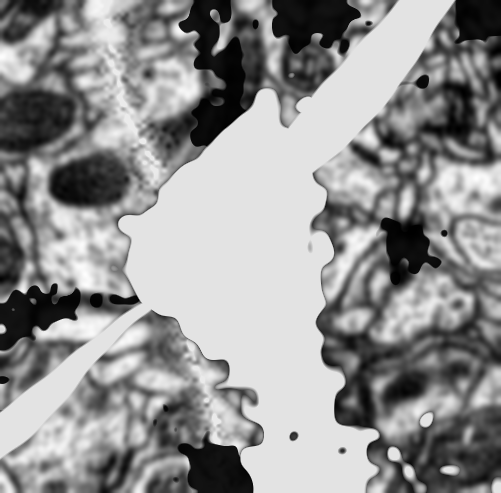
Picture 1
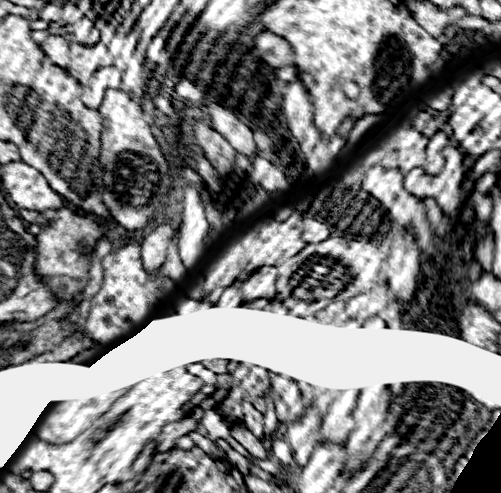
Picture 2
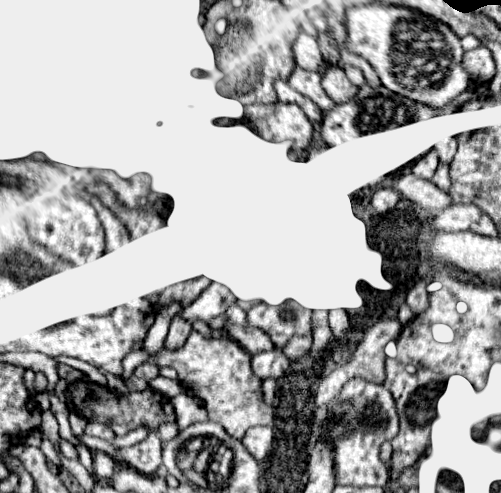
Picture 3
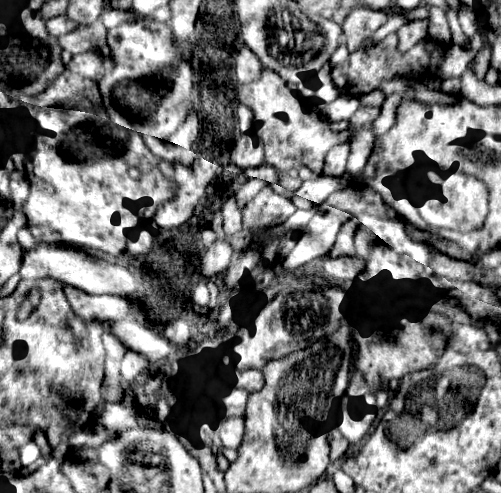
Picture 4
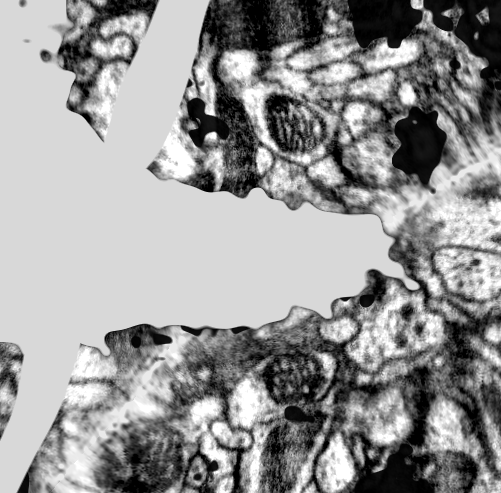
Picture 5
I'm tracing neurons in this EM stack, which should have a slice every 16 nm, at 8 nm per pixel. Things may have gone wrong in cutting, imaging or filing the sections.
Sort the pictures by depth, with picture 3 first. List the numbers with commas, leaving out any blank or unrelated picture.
3, 1, 4, 2, 5

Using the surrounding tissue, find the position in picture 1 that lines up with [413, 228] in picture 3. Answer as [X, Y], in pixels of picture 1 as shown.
[166, 346]

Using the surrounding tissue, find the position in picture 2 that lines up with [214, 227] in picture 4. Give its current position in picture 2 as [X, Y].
[271, 153]

